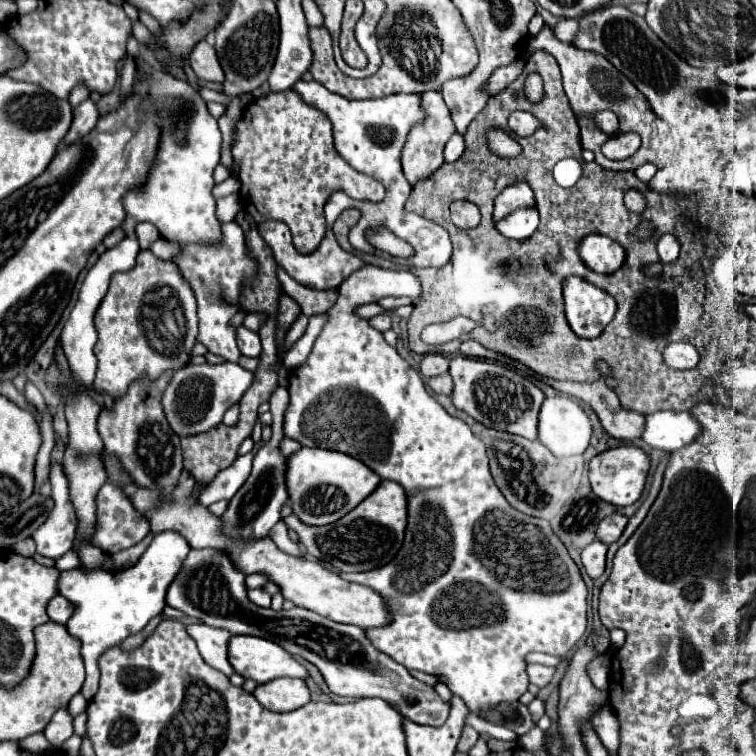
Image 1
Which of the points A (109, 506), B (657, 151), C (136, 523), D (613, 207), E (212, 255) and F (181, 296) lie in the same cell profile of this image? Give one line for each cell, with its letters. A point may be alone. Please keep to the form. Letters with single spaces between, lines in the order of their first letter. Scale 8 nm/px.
A C
B
D
E
F

